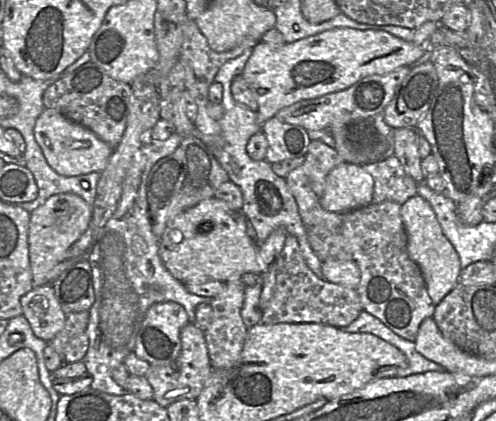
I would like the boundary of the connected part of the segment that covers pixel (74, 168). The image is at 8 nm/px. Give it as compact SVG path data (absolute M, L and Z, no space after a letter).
M45 108L39 115L34 126L34 136L47 163L63 176L100 173L105 169L114 151L114 148L101 140L89 128L66 118L54 109Z

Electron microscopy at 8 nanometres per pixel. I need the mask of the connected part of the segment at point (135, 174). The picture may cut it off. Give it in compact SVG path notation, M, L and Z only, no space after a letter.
M174 133L169 139L140 146L126 172L115 212L91 240L87 261L92 268L95 301L89 309L90 318L85 332L89 346L82 361L92 376L92 389L118 396L127 393L113 380L112 372L134 351L141 323L152 304L176 302L185 308L188 322L195 323L197 306L209 304L213 298L188 292L185 285L171 275L159 256L158 240L151 227L146 194L149 172L158 160L172 154L182 140L179 134Z

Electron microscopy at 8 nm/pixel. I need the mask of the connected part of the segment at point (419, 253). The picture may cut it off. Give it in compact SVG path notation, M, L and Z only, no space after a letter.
M419 194L404 202L400 213L407 234L407 253L420 267L428 294L437 305L458 284L462 270L459 255L444 235L432 206Z

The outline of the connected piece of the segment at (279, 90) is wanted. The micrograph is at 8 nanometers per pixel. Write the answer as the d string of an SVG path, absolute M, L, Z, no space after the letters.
M335 28L283 45L258 41L252 49L241 75L256 94L257 122L263 125L281 109L301 100L339 92L365 77L385 75L402 66L411 66L428 47L380 30Z

